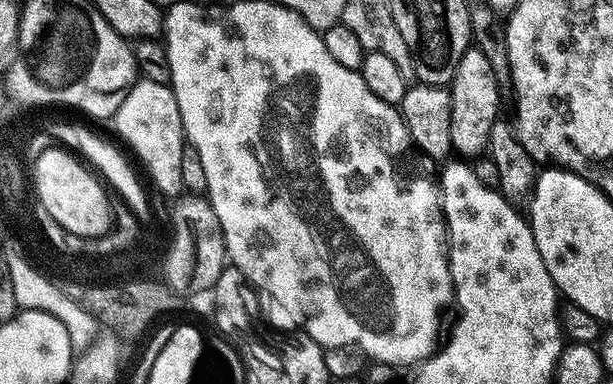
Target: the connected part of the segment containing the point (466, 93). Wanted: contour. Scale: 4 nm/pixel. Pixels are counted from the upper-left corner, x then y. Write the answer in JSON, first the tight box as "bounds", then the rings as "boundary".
{"bounds":[448,48,502,160],"boundary":[[[477,48],[466,50],[464,56],[460,56],[460,64],[456,64],[456,72],[448,89],[452,100],[453,153],[466,160],[477,159],[487,153],[488,136],[492,132],[492,124],[499,121],[498,110],[502,106],[487,57]]]}

